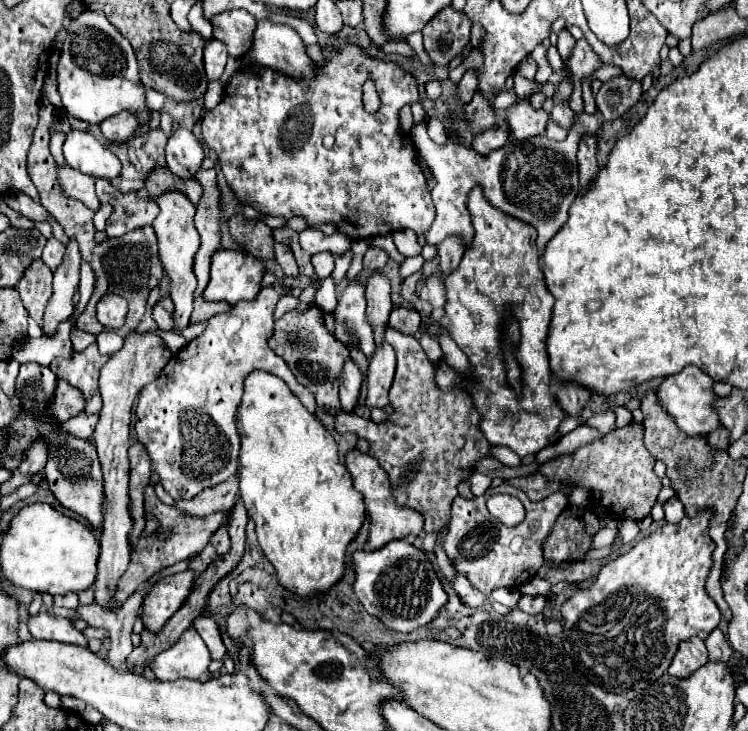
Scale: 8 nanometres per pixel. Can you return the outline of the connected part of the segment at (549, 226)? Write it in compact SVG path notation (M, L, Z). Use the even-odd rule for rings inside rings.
M576 113L574 127L570 127L568 133L572 133L572 139L564 141L552 141L546 135L534 135L532 139L524 141L510 141L508 145L488 153L486 157L478 155L470 147L462 147L458 143L448 141L446 147L440 147L432 143L426 131L416 131L412 135L416 143L416 151L426 159L428 167L436 175L436 187L432 189L432 201L436 205L436 219L432 227L426 233L426 239L430 245L442 243L450 235L458 235L464 243L464 247L470 247L474 239L474 227L468 213L468 193L480 185L486 201L504 211L506 215L512 215L528 225L532 225L538 231L538 251L542 253L546 243L560 231L560 227L568 219L568 209L582 191L578 183L578 163L576 163L576 151L580 139L588 133L594 135L602 123L600 113L588 115L588 113Z

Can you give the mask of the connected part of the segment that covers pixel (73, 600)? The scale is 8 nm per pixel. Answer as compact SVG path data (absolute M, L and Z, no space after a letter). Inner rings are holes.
M66 593L66 595L56 595L54 597L54 605L56 607L66 607L66 609L76 609L78 603L78 595L76 593Z

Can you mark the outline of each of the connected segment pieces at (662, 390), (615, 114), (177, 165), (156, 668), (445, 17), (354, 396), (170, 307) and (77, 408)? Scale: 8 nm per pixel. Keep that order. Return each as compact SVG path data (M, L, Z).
M688 365L688 367L684 367L684 371L666 377L662 381L662 385L658 387L658 397L660 397L662 405L668 409L668 413L674 417L676 425L688 437L694 437L700 433L710 433L720 425L716 411L710 409L710 403L716 399L714 391L712 391L712 383L714 381L710 379L710 375L704 375L704 371L700 371L698 367Z
M624 75L602 83L596 95L596 107L604 121L614 121L622 117L630 107L634 107L642 97L642 85Z
M176 129L166 145L168 169L180 179L194 179L204 159L204 149L188 129Z
M188 627L174 643L152 661L152 671L160 681L176 681L176 679L194 679L208 681L212 675L208 671L212 657L202 637L194 627Z
M446 7L444 11L438 11L422 29L424 37L424 49L432 61L434 67L450 65L456 55L462 53L462 49L470 41L470 21L462 11L454 11L452 7Z
M352 359L346 361L342 377L340 377L340 403L342 403L342 411L344 413L352 413L356 403L358 403L358 395L360 395L360 385L362 385L362 375L356 367L356 363Z
M162 299L154 305L152 317L156 319L156 323L162 331L172 331L172 323L174 323L172 313L174 313L174 303L170 299Z
M60 379L56 387L56 399L50 409L56 421L68 421L84 411L84 397L76 387Z

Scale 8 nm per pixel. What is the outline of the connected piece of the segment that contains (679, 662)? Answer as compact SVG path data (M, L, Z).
M686 639L684 643L680 643L672 665L668 667L668 673L676 679L688 679L698 667L706 665L708 661L708 653L706 653L706 645L702 639Z

